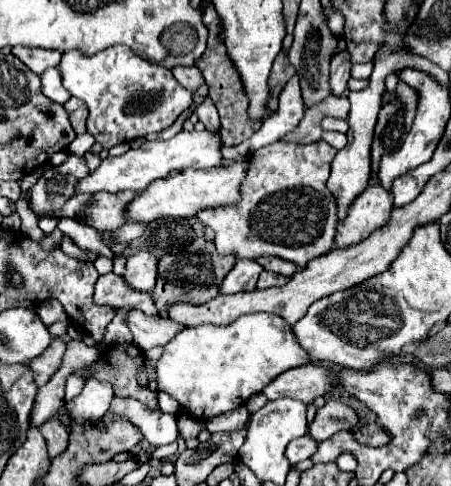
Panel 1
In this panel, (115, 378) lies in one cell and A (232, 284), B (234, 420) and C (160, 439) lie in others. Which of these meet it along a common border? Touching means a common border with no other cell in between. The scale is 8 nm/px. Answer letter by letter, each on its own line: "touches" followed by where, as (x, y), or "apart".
A: apart
B: apart
C: touches (138, 401)

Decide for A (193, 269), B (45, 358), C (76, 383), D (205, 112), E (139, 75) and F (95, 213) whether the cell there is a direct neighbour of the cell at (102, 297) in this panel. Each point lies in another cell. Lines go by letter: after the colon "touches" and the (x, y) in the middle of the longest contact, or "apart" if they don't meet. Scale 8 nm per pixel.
A: touches (154, 303)
B: apart
C: apart
D: apart
E: apart
F: apart

